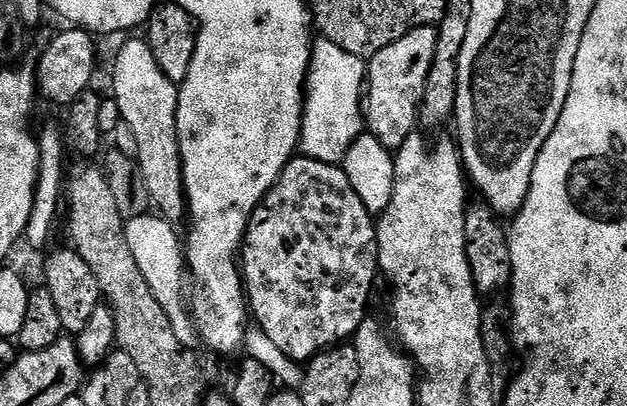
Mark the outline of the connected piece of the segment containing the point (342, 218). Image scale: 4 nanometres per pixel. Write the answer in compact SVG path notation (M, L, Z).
M304 155L294 156L292 161L288 161L279 175L279 179L267 191L267 195L259 204L257 210L251 215L249 226L245 229L245 240L242 244L239 254L239 268L243 274L243 288L247 298L247 309L255 320L256 328L262 329L287 355L291 360L298 363L308 363L313 357L317 357L326 349L331 349L335 345L348 342L357 332L357 328L367 320L365 313L369 309L369 296L373 293L373 284L379 281L379 266L377 263L377 227L375 224L374 214L363 207L363 199L355 195L355 187L347 179L344 168L341 165L328 165L322 161L316 161Z

